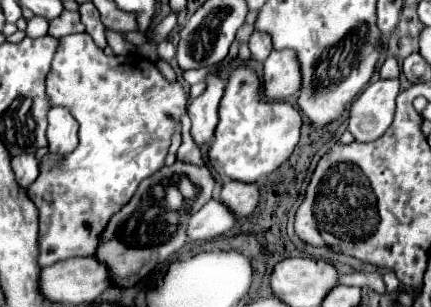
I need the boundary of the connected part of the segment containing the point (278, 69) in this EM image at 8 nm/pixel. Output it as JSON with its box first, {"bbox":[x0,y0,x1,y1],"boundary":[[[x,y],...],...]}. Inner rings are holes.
{"bbox":[264,51,300,101],"boundary":[[[272,51],[264,61],[264,93],[268,101],[288,101],[298,93],[300,71],[292,51]]]}

